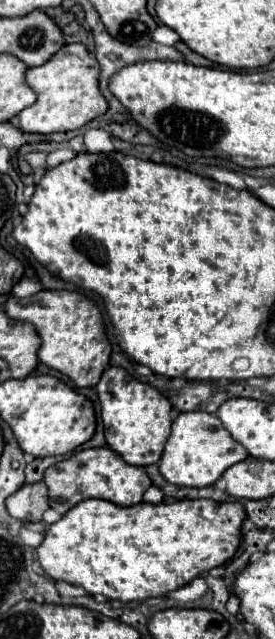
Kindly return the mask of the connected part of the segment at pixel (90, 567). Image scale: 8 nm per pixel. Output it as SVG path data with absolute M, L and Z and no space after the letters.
M85 499L45 531L43 543L37 547L37 561L53 581L83 587L89 595L103 595L123 603L145 601L149 597L167 595L197 575L233 559L241 543L243 519L245 509L239 503L215 503L211 499L157 505L139 503L133 507L119 507L103 499Z

